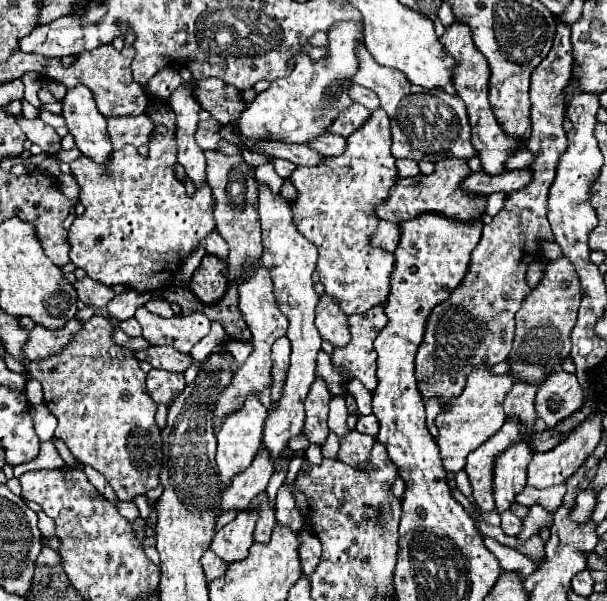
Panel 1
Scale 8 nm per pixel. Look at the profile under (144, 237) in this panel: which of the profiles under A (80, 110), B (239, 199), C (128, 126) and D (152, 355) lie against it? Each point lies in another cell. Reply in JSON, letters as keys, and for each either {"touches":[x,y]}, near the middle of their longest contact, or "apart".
{"A":{"touches":[97,162]},"B":{"touches":[214,204]},"C":{"touches":[153,125]},"D":"apart"}

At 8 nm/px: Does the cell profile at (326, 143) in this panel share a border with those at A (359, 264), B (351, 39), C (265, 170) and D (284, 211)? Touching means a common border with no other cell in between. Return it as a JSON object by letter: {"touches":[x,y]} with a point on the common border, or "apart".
{"A":{"touches":[339,154]},"B":{"touches":[317,137]},"C":"apart","D":"apart"}

